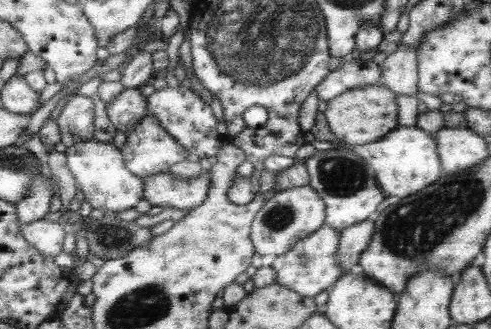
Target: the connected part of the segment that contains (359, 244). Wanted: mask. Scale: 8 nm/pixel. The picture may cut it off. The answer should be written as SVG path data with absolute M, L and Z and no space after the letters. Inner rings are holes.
M357 222L353 226L347 226L340 230L339 249L337 249L336 262L342 270L342 274L349 273L351 266L358 263L358 257L363 249L368 246L373 232L373 223Z

